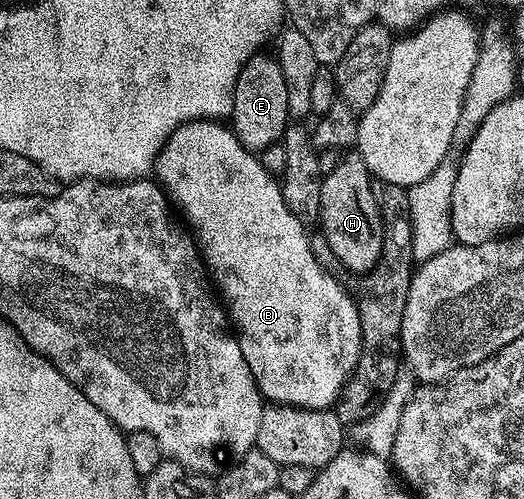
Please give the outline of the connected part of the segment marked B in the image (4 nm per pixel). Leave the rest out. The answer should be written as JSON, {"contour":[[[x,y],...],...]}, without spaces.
{"contour":[[[219,120],[186,122],[181,128],[177,128],[177,132],[173,132],[173,136],[169,136],[169,140],[161,148],[159,159],[155,161],[153,174],[158,185],[163,187],[169,195],[170,201],[178,207],[181,214],[181,209],[183,209],[182,217],[198,245],[210,277],[225,303],[225,309],[237,331],[237,337],[241,344],[241,356],[245,356],[245,364],[249,364],[249,372],[253,372],[253,380],[257,384],[260,394],[271,404],[301,406],[307,410],[326,410],[334,407],[335,399],[343,391],[345,383],[351,379],[355,367],[359,365],[359,356],[363,352],[363,321],[359,318],[359,310],[355,306],[354,297],[348,293],[345,286],[342,286],[344,283],[340,279],[332,277],[331,274],[324,274],[321,266],[317,264],[311,251],[308,231],[303,231],[304,223],[293,212],[289,212],[283,199],[280,183],[259,163],[258,157],[252,151],[243,147],[241,140],[230,125]]]}

